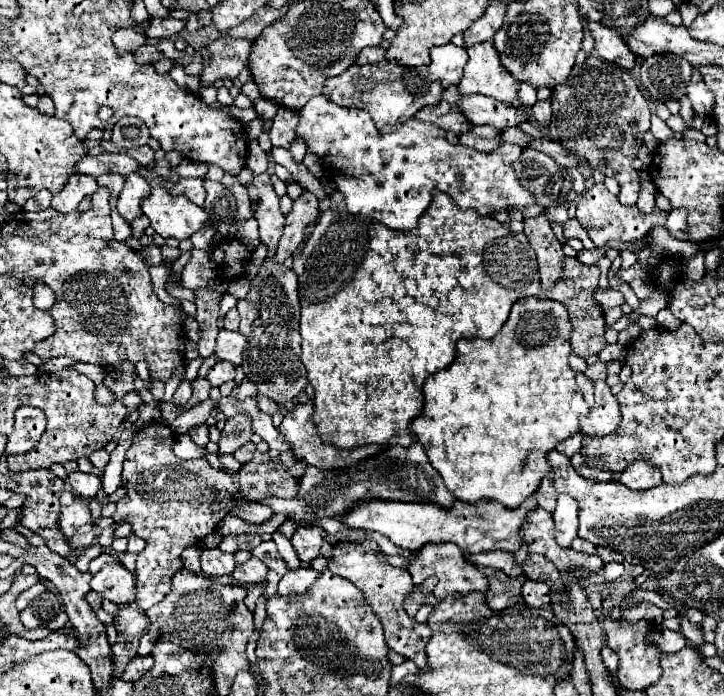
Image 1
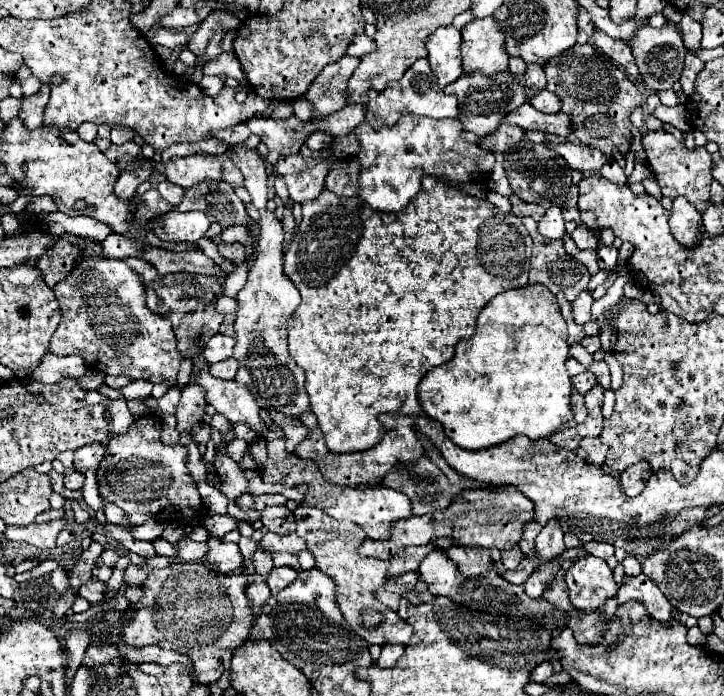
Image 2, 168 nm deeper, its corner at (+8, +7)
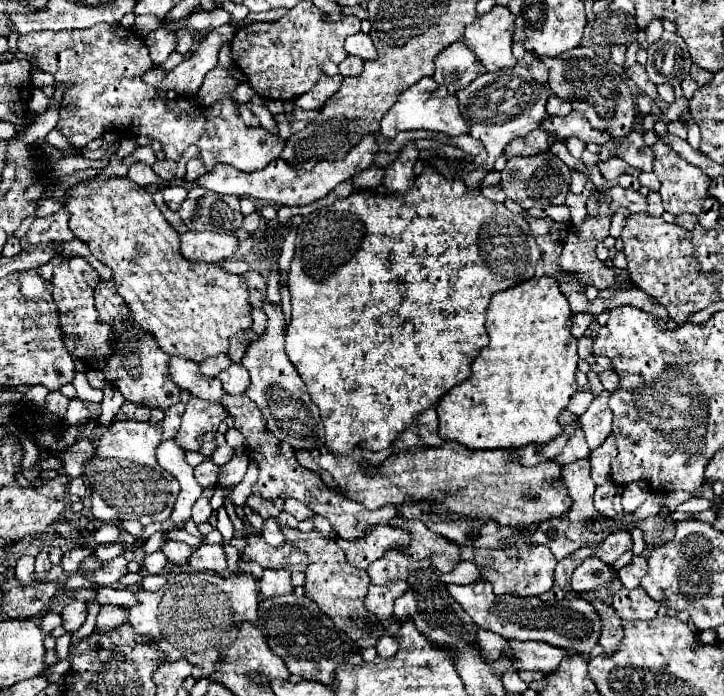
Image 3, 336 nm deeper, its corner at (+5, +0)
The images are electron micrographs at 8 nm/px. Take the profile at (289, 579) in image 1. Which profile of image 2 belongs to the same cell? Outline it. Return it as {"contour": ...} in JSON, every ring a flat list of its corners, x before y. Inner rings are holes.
{"contour":[[280,566,280,568,272,568,270,570,270,574,268,574,268,578,266,578,266,584,270,586,270,590,272,590,272,594,276,594,276,592,280,592,282,588,286,588,288,584,292,584,292,580,296,580,296,570,294,568,288,568,288,566]]}

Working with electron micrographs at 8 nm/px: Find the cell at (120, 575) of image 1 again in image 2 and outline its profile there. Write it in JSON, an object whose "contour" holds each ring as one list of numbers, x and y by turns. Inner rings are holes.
{"contour":[[90,580,90,582,86,582,84,586,80,586,78,596,86,598,86,600,92,602,92,604,100,602,102,596,104,596,104,582,100,582,100,580]]}

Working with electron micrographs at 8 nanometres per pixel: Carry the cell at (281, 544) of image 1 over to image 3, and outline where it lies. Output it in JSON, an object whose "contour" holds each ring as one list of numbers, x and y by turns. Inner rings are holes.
{"contour":[[269,517,269,519,265,519,261,537,263,537,269,545,275,545,275,547,287,543,287,541,285,541,285,535,283,535,283,531,281,531,281,523,279,523,277,517]]}

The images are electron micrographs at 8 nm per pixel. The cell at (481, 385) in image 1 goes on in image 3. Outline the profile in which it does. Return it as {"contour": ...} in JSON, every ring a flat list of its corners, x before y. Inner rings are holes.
{"contour":[[553,277,531,279,491,297,485,327,489,345,471,363,471,377,447,391,437,403,439,437,461,443,467,449,521,449,529,443,547,443,565,431,559,415,577,391,577,339,571,335,571,311]]}

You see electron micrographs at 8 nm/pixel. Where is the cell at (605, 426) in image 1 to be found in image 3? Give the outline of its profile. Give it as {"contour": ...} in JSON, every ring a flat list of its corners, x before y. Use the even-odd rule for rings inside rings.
{"contour":[[603,391,599,397,593,399,589,409,579,417,581,419,581,429,585,433,585,439,591,449,599,447,611,433,611,411,607,407,609,393]]}

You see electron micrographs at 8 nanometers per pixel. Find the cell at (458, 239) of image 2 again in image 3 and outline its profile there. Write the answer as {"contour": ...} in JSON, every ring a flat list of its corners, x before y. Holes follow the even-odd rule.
{"contour":[[437,171,421,173,411,193,401,201,391,195,375,195,369,191,359,191,359,193,351,193,341,201,335,201,327,209,319,209,305,215,301,225,297,227,297,247,289,269,289,291,291,291,293,311,285,331,285,351,289,355,289,361,295,365,301,379,305,381,311,401,321,411,327,449,333,455,351,455,355,445,372,452,384,450,427,407,435,407,435,403,451,387,465,381,471,375,471,361,487,345,485,309,489,305,489,299,499,291,505,291,509,287,533,279,535,265,539,259,541,259,541,249,537,247,535,237,529,231,529,223,525,221,523,215,511,213,503,203,485,199,479,189,467,189,463,181,449,181]]}

